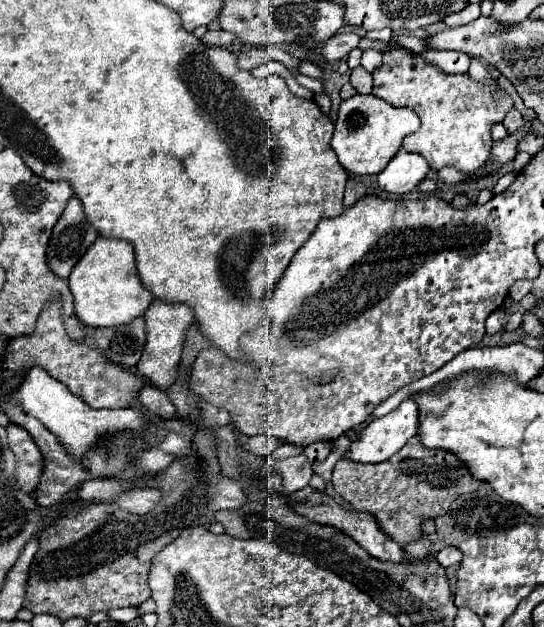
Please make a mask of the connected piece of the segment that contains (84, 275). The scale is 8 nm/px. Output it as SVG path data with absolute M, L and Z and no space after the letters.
M99 236L69 276L69 288L75 298L75 314L85 326L119 326L145 314L153 294L139 282L135 270L133 246L125 240Z

